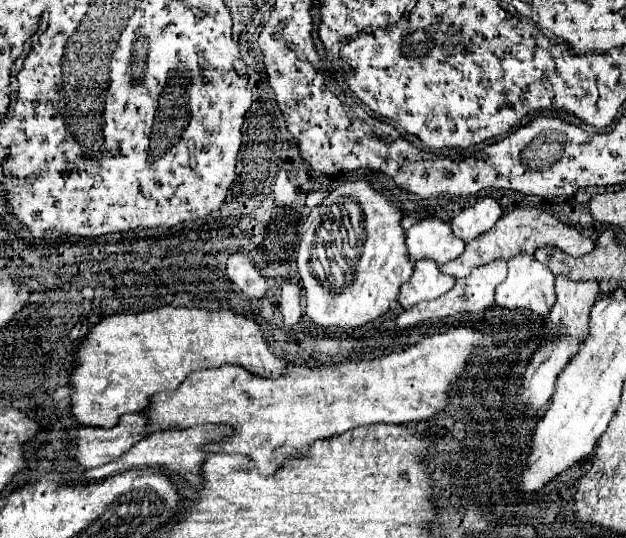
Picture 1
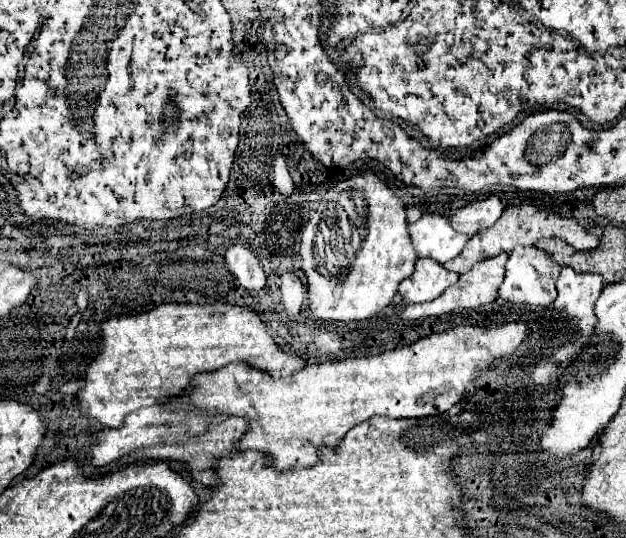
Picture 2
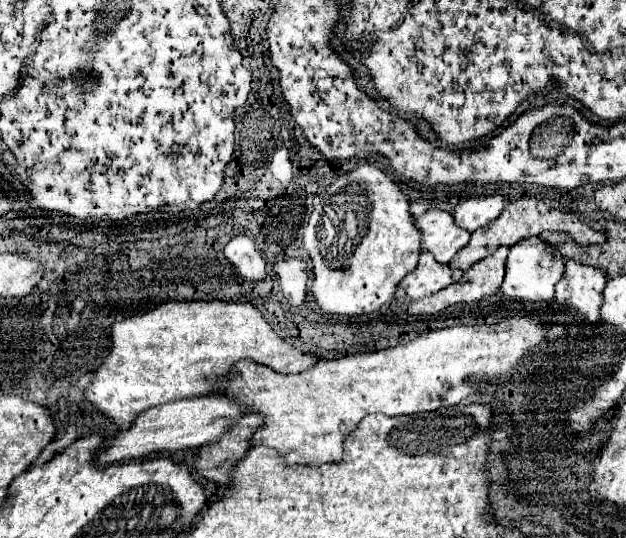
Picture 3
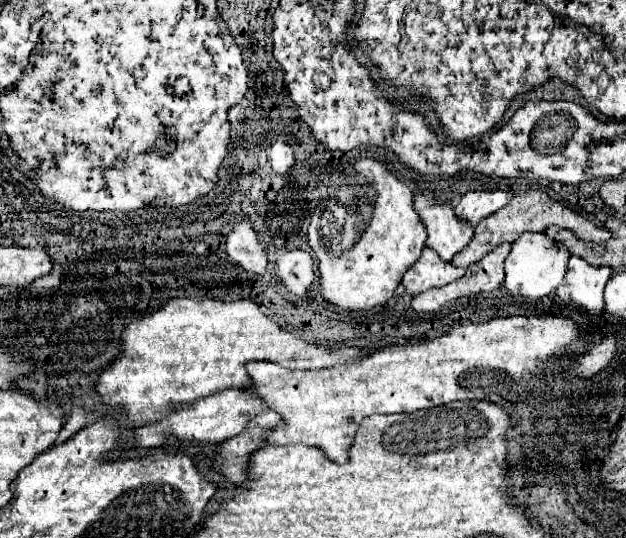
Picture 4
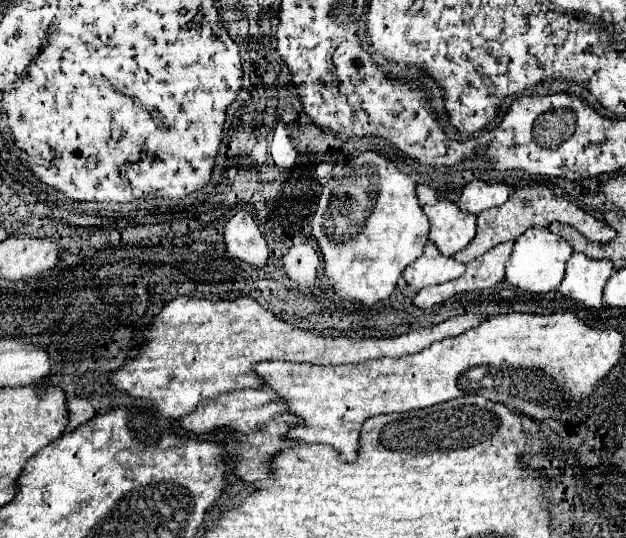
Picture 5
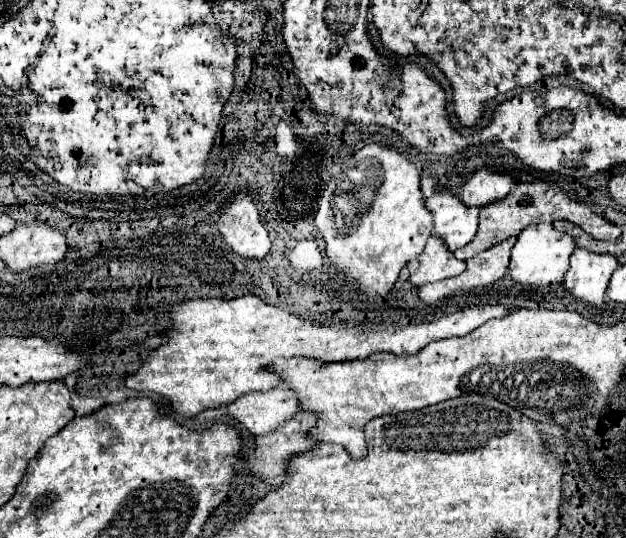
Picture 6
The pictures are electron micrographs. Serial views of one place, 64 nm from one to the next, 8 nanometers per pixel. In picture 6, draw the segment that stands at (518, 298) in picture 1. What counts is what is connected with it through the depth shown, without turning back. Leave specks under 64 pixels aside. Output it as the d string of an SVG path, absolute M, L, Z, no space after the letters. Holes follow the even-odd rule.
M530 224L518 234L518 240L510 256L510 278L522 284L544 286L550 282L560 282L570 264L570 254L574 252L576 242L566 232L558 232L552 224Z

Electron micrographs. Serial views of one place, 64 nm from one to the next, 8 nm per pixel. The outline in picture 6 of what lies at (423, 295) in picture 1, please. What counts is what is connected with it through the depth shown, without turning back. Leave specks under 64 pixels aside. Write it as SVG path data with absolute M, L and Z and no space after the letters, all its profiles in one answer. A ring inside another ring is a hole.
M430 236L424 252L408 264L408 270L410 270L410 282L414 286L422 286L428 282L462 274L466 270L466 262L456 260L456 256L446 248L440 236Z

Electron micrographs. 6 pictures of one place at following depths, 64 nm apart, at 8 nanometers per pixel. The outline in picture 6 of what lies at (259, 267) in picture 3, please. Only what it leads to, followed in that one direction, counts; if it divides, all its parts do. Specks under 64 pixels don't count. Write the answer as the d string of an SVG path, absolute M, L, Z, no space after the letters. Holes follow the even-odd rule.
M246 190L232 196L228 210L218 218L217 227L225 242L244 258L262 260L270 250L272 242L258 212L258 200Z

